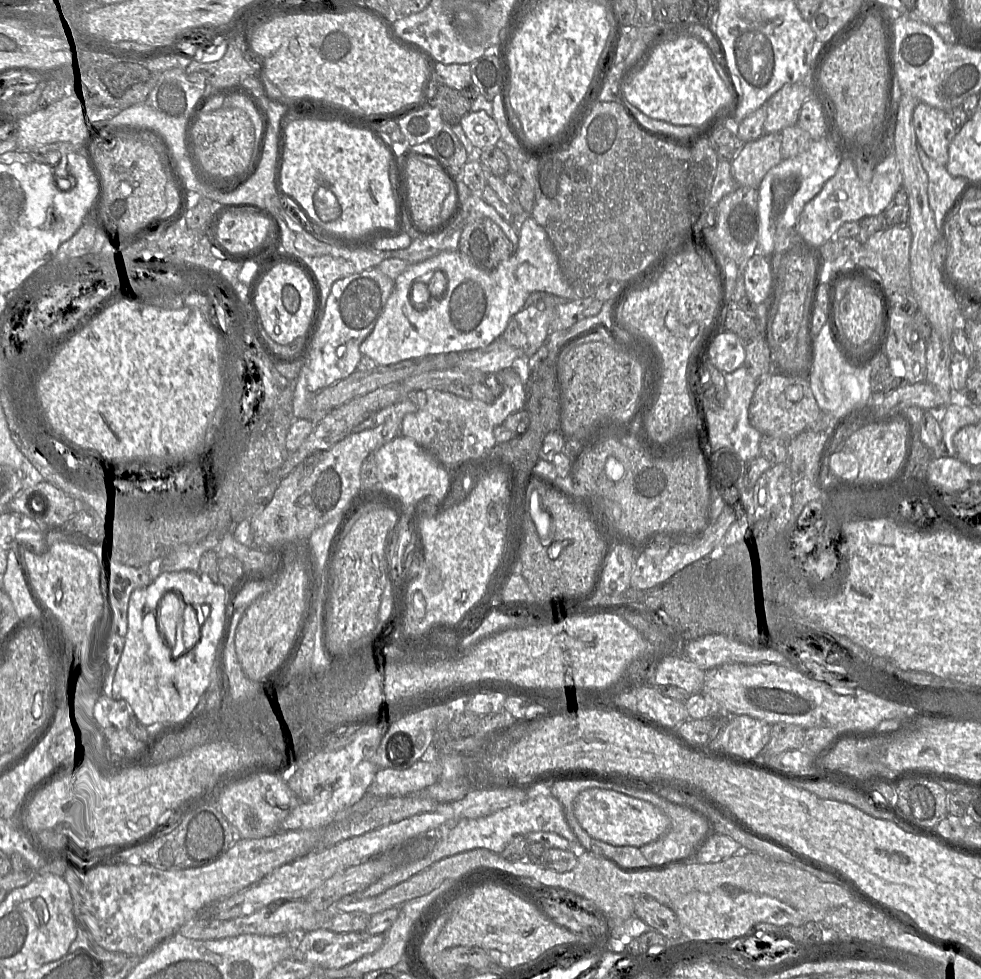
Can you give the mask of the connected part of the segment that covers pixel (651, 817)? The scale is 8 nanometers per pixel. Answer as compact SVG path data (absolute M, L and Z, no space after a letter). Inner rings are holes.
M589 788L582 791L575 800L574 814L592 838L615 846L640 848L659 839L671 827L669 817L651 803L610 789Z

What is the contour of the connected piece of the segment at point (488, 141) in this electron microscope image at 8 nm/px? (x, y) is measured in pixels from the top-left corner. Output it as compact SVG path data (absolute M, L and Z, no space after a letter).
M483 110L468 112L461 118L460 125L478 151L493 148L501 140L496 121Z

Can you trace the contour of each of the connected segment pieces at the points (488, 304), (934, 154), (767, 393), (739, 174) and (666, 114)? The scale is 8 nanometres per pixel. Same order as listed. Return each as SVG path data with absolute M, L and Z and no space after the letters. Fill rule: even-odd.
M532 216L527 217L521 224L518 238L515 252L492 271L479 269L459 250L444 251L432 258L408 266L394 280L393 291L374 329L360 345L361 354L373 359L378 366L386 367L425 356L483 348L503 334L511 317L523 309L525 300L532 292L550 293L566 301L575 299L575 293L562 273L548 234ZM437 270L444 272L448 279L445 295L439 299L430 296L428 307L425 310L415 309L411 304L412 285L415 282L428 285Z
M918 102L913 111L913 125L917 142L925 153L938 164L946 166L949 159L950 143L959 130L955 128L948 114L944 110Z
M774 372L758 379L749 406L751 425L762 435L777 439L792 439L804 430L810 429L821 418L821 413L809 380L785 377Z
M781 133L763 134L757 140L743 144L731 161L732 176L737 186L758 189L767 172L783 160Z
M681 36L659 44L646 64L639 64L629 71L621 83L621 95L632 109L656 124L663 121L706 131L735 107L724 71L725 67L720 65L707 45L690 36Z

